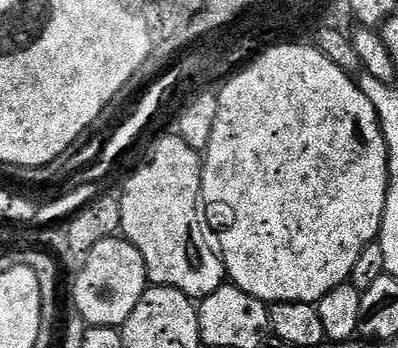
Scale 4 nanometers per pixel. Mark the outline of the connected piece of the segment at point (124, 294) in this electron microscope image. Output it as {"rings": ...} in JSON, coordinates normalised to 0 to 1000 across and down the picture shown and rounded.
{"rings":[[[309,678],[269,684],[256,690],[256,701],[236,701],[236,713],[221,730],[216,759],[188,790],[188,799],[191,825],[181,833],[181,856],[191,865],[186,891],[188,899],[211,911],[221,937],[286,937],[294,943],[309,937],[327,908],[327,897],[337,897],[347,862],[377,819],[367,759],[357,747],[357,724],[347,724],[347,713],[337,713],[337,701],[327,701],[322,687]]]}

